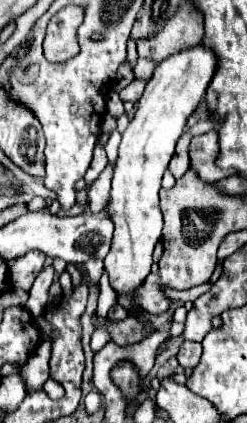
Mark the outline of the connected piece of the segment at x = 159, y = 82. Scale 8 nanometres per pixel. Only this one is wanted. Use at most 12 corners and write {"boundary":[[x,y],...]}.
{"boundary":[[217,55],[161,61],[121,133],[111,287],[133,293],[161,239],[159,189]]}

